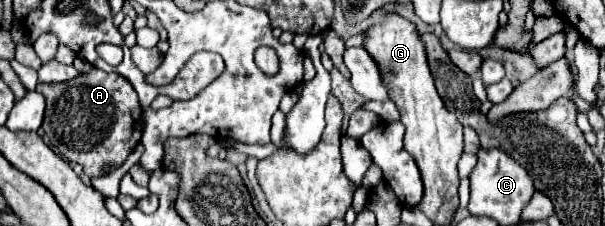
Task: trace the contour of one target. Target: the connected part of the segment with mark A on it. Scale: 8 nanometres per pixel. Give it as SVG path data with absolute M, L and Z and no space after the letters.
M92 68L92 72L82 74L74 80L62 82L62 84L38 84L36 90L44 94L46 98L46 114L42 128L46 136L50 138L52 146L72 164L82 164L84 172L92 176L106 176L120 168L126 158L132 154L136 144L140 142L140 128L142 128L142 108L138 104L138 96L134 88L130 88L130 82L118 74L106 74L98 68Z

